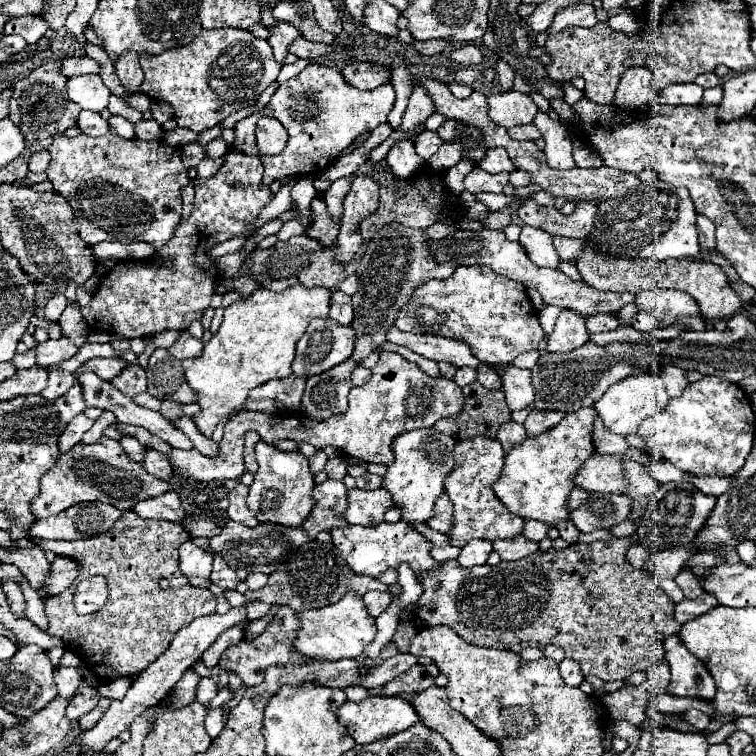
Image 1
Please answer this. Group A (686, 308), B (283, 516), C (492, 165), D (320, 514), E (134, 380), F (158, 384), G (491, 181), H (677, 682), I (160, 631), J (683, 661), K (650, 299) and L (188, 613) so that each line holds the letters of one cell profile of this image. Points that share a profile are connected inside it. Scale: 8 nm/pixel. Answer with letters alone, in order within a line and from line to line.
A K
B
C
D
E
F
G
H J
I L

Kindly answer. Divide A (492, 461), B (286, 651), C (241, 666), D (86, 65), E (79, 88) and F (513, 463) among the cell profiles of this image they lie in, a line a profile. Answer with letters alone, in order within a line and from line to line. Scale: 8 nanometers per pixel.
A
B C
D
E
F

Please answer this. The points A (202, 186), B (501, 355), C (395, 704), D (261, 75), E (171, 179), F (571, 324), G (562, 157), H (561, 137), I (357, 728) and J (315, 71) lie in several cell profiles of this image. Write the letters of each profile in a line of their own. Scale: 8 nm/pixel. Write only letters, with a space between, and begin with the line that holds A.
A
B
C I
D
E
F
G H
J

